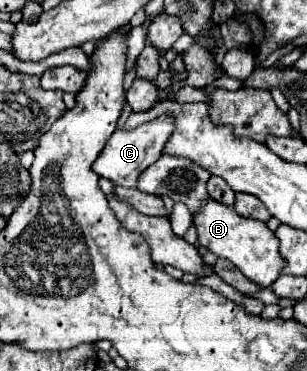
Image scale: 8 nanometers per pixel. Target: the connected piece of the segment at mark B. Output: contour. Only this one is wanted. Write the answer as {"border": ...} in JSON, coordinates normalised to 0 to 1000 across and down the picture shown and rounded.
{"border":[[[678,542],[651,574],[638,574],[638,617],[645,617],[645,660],[671,666],[697,687],[756,704],[769,725],[782,725],[814,757],[847,774],[879,774],[925,720],[925,698],[906,677],[899,633],[853,596],[821,596],[782,585],[762,563],[717,553],[710,542]]]}

